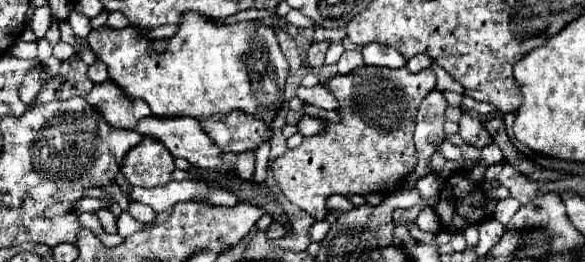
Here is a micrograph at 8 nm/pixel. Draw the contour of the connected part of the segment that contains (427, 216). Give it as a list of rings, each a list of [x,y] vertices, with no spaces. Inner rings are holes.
[[[425,208],[418,216],[416,221],[418,227],[426,232],[436,233],[441,225],[439,218],[433,208]]]

